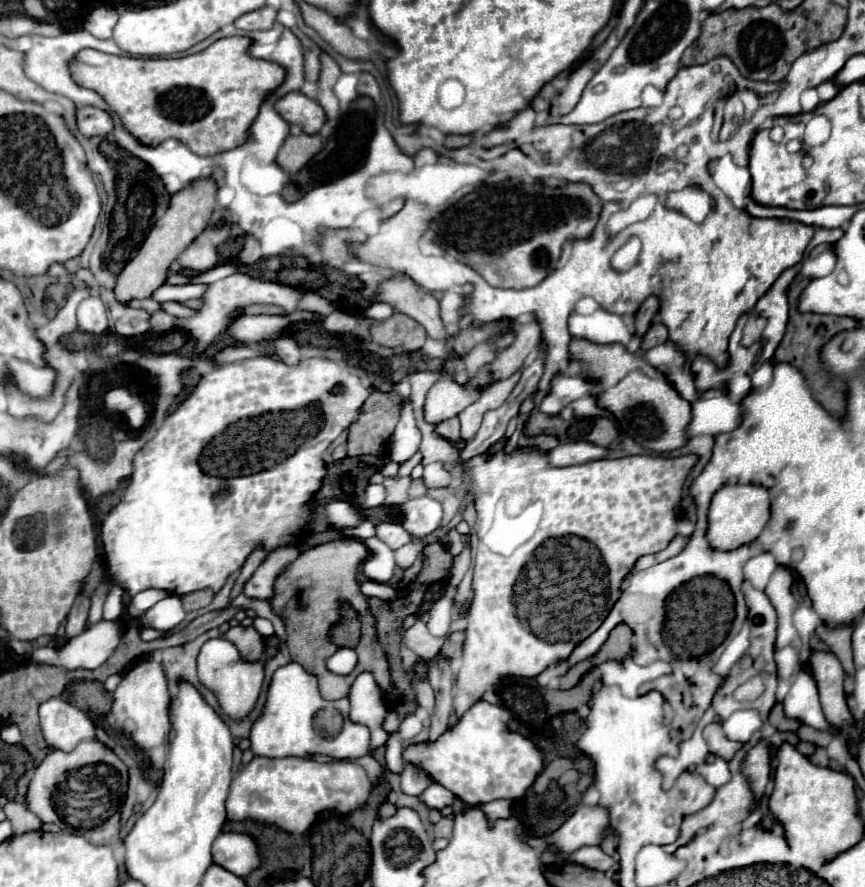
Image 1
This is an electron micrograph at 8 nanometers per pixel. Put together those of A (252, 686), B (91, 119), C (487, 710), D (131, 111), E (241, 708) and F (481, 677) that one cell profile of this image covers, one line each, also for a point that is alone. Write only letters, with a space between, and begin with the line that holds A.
A E
B
C
D
F

